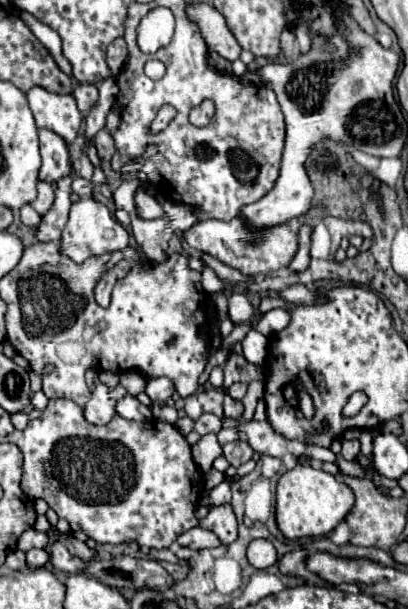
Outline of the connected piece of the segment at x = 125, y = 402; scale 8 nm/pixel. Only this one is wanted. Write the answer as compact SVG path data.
M124 394L122 398L116 398L114 410L116 410L118 416L122 416L126 420L140 420L142 422L142 420L150 420L152 418L152 412L130 394Z

